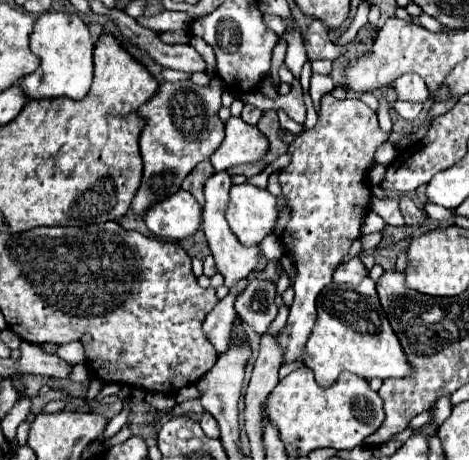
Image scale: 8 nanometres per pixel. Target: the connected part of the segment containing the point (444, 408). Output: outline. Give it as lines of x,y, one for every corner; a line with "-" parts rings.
440,397
440,399
436,401
436,405
434,405
430,411
434,413
434,417
432,417
432,421
430,421
430,423
442,425
442,423
448,419
450,411
452,411
452,405
450,405
450,397

